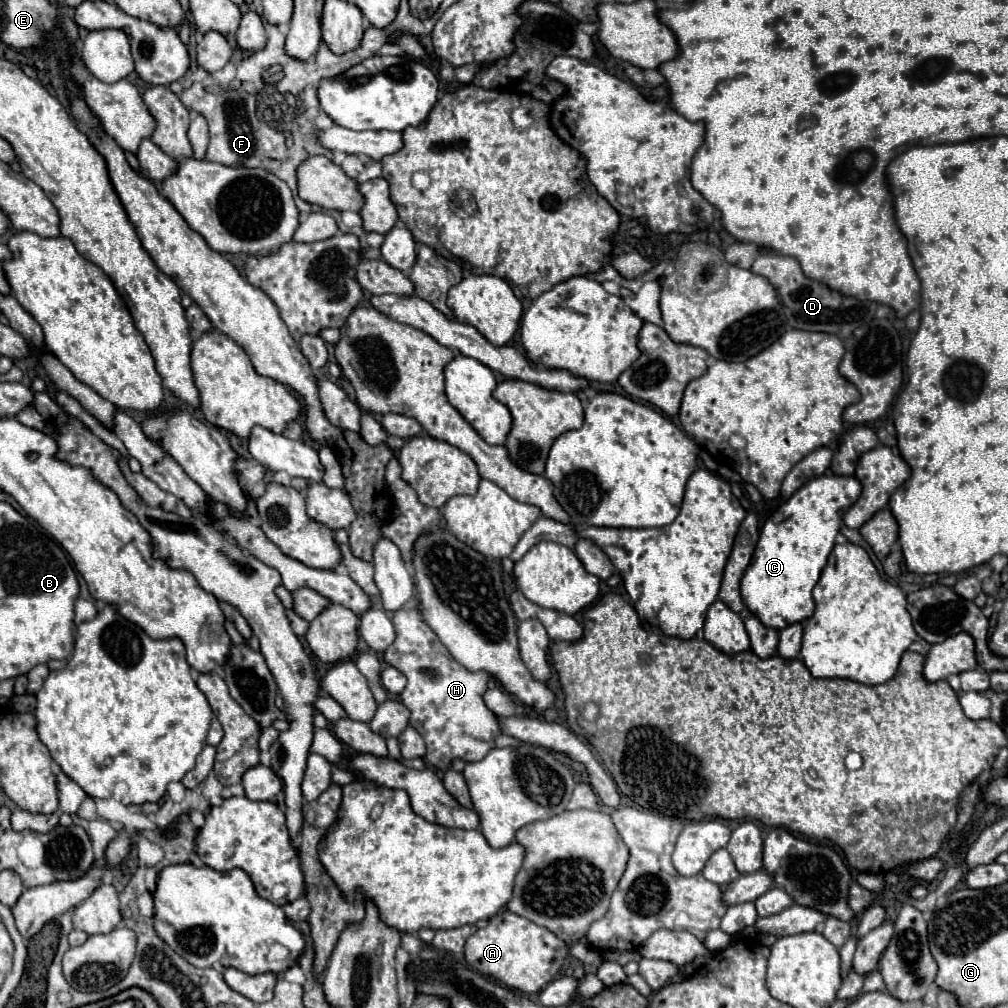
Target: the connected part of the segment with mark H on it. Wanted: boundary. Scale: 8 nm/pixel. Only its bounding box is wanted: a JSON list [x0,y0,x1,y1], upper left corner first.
[385,609,501,771]

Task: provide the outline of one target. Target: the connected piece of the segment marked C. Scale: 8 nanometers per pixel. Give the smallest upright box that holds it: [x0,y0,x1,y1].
[741,475,861,631]

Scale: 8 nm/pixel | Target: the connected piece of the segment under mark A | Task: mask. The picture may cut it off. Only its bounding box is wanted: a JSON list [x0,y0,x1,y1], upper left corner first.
[465,909,567,993]

